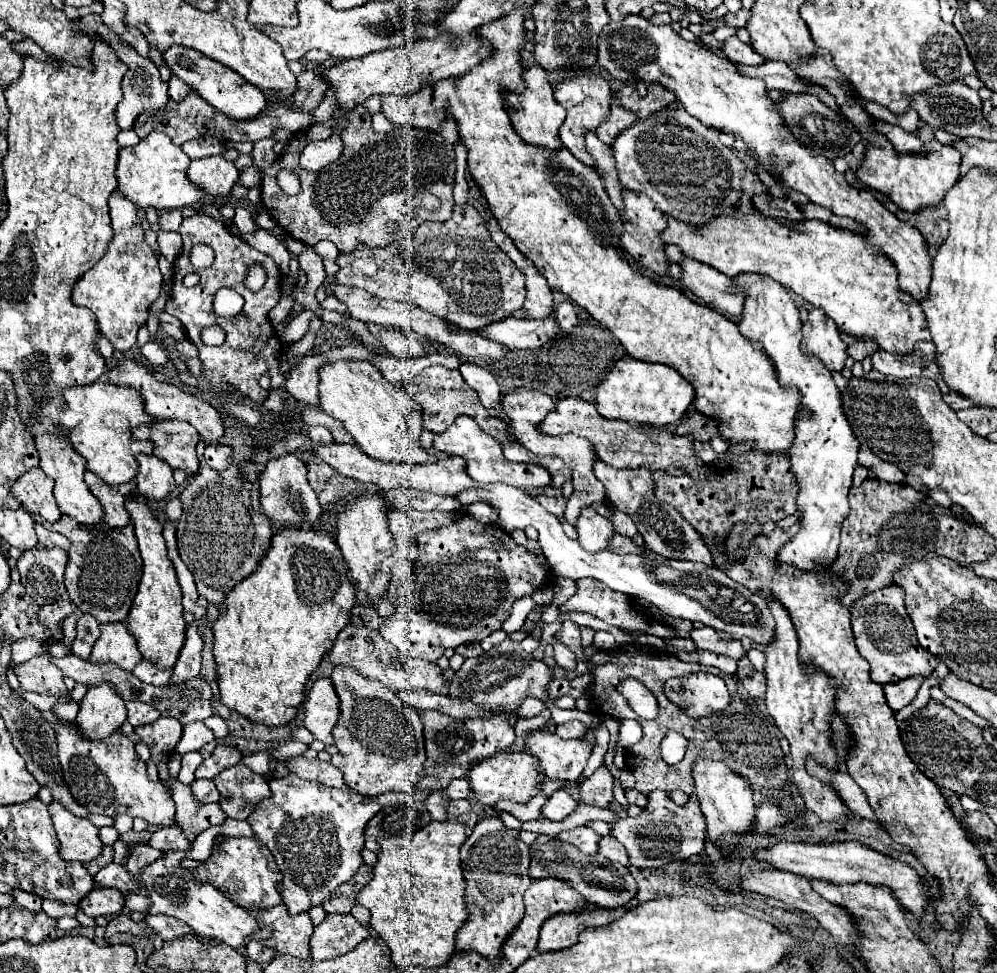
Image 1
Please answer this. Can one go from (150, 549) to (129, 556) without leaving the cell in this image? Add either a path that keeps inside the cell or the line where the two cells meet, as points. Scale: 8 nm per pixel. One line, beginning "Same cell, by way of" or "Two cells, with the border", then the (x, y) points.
Two cells, with the border (127, 620), (133, 599), (139, 588), (144, 567), (139, 548), (136, 544), (134, 525), (131, 523)

